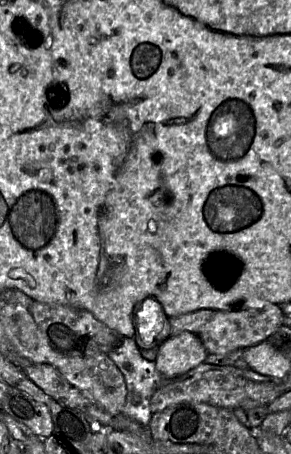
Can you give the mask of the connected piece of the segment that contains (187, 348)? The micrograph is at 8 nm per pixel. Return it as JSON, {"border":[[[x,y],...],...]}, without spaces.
{"border":[[[186,331],[168,337],[159,345],[155,365],[164,377],[174,379],[203,363],[207,355],[198,335]]]}

